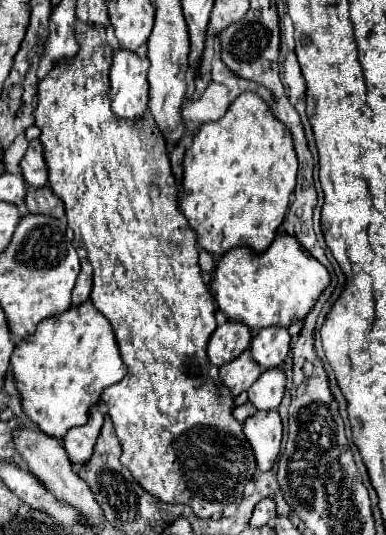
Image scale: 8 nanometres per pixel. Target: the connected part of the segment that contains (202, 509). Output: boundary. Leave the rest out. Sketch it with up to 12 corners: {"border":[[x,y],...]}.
{"border":[[113,49],[33,111],[127,375],[121,463],[209,519],[257,469],[207,359],[217,327],[151,117]]}

